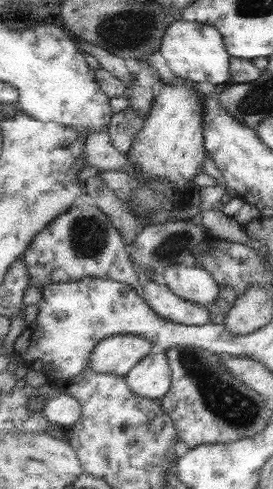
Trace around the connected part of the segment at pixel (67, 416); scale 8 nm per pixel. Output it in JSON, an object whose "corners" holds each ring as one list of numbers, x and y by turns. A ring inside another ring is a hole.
{"corners":[[61,391,47,400,43,409,50,424,60,427,71,427,81,414,80,402,74,396]]}

